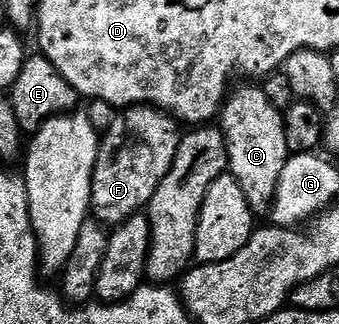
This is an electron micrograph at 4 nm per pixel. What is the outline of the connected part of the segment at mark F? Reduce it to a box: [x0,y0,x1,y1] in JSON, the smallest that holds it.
[91,112,178,228]

